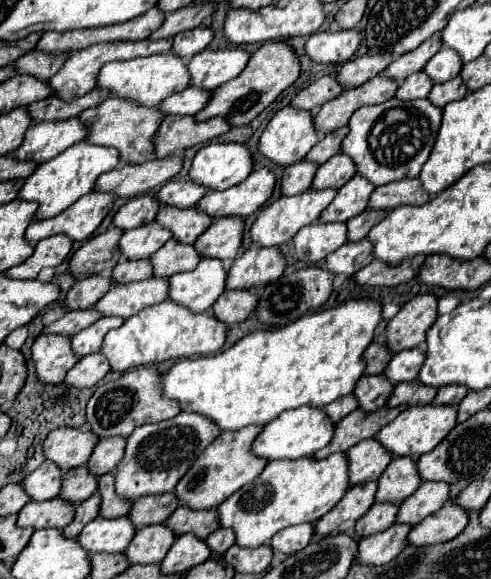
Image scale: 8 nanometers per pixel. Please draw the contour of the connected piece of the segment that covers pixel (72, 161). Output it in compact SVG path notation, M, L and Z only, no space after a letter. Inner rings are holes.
M79 141L71 149L65 149L61 155L53 157L47 163L41 163L31 177L25 179L23 189L19 191L19 199L23 201L39 201L39 211L35 219L49 219L71 207L79 197L93 191L95 181L101 173L107 173L119 165L119 151L113 147L91 145L89 141Z

